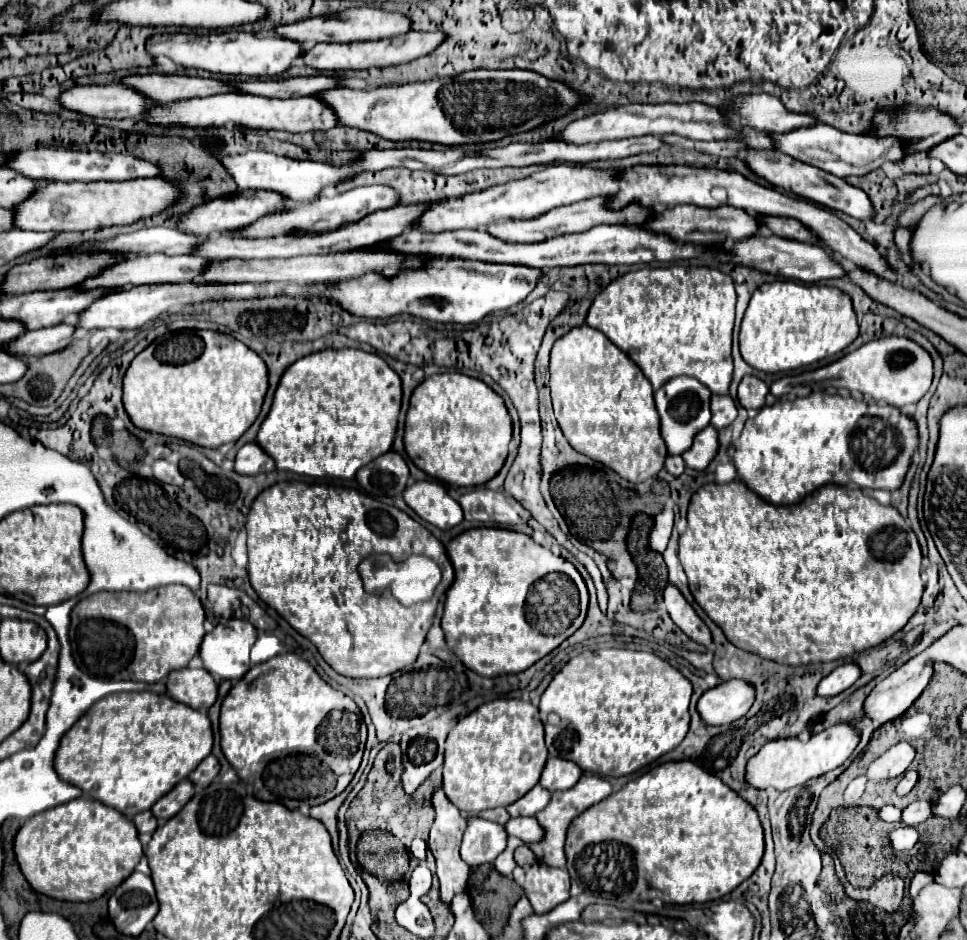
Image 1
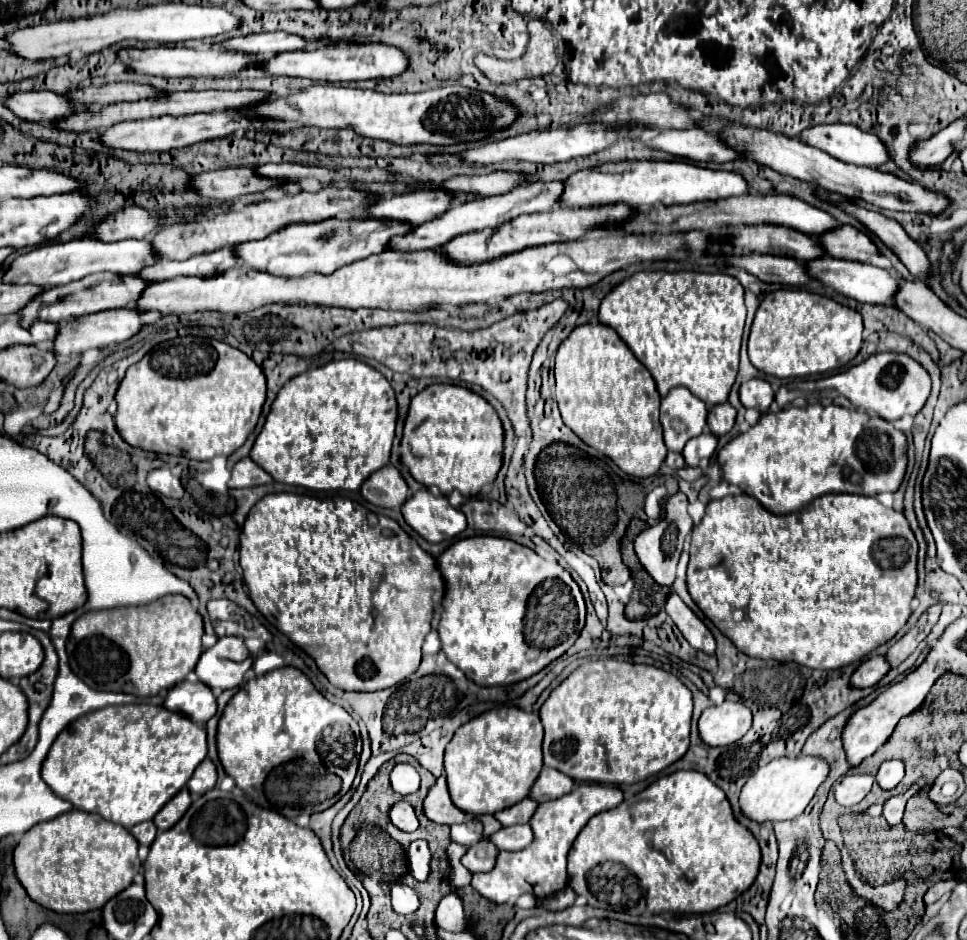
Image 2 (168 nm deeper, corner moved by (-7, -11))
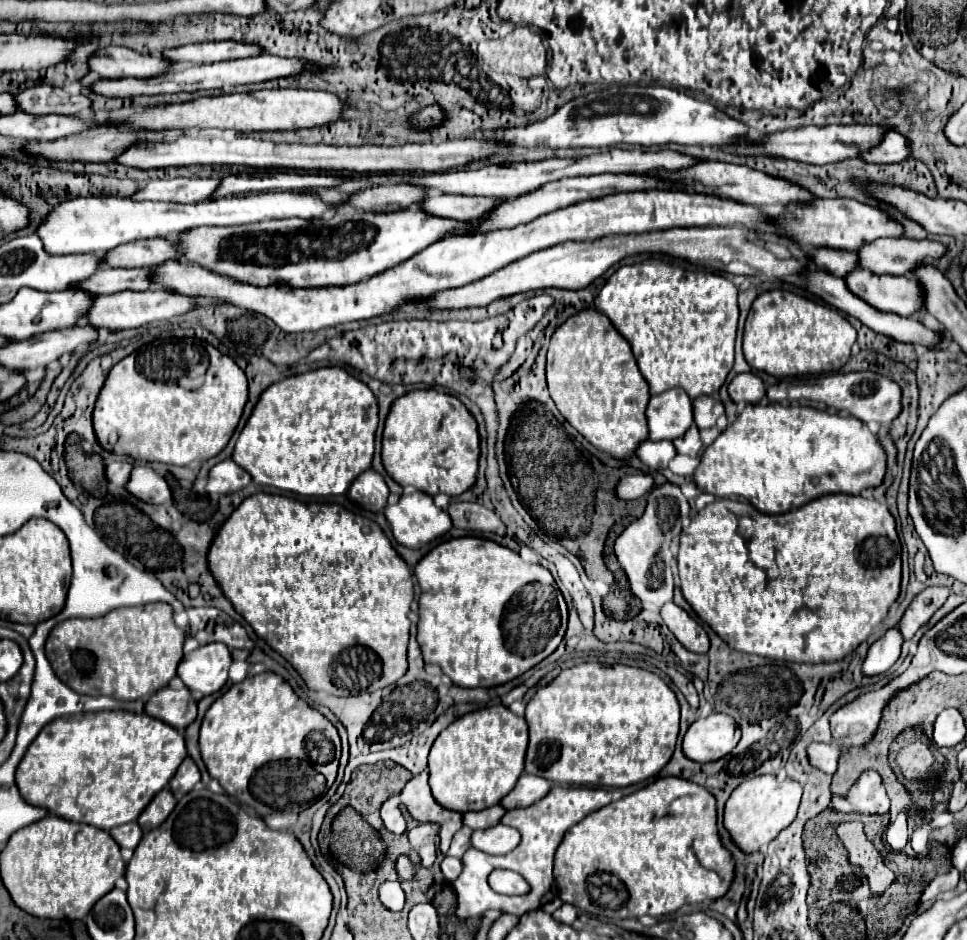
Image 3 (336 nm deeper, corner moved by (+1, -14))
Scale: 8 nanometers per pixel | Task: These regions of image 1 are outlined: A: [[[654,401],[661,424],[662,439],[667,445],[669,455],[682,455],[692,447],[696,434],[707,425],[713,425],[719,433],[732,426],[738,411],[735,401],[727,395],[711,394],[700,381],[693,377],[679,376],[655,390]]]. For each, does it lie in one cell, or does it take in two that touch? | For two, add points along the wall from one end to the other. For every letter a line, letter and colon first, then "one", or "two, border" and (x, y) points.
A: two, border (711, 394), (709, 406), (711, 423)

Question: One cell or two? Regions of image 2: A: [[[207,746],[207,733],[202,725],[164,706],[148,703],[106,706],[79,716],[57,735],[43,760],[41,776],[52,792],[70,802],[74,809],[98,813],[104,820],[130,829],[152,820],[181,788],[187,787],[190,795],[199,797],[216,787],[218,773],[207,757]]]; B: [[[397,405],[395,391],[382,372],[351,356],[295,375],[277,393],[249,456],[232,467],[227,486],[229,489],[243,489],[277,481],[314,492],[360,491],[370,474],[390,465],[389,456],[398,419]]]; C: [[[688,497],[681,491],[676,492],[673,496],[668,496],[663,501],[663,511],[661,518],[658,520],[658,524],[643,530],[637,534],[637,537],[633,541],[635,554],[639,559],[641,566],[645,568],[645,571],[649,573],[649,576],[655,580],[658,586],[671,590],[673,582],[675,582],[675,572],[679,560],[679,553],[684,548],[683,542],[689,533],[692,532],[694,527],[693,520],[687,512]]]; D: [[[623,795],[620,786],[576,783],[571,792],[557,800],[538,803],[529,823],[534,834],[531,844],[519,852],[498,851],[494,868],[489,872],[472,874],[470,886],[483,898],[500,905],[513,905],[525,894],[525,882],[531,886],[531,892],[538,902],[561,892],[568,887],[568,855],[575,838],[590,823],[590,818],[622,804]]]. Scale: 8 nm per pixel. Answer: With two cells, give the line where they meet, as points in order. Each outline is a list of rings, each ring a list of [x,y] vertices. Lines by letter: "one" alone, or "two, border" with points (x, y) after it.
A: two, border (206, 756), (194, 769), (186, 782), (186, 786)
B: two, border (248, 457), (261, 466), (274, 480)
C: one
D: one

